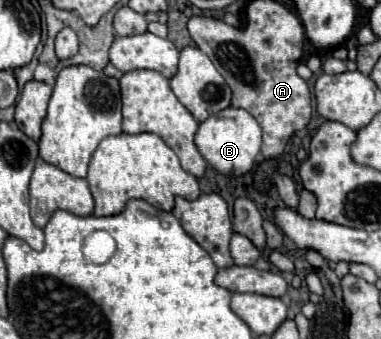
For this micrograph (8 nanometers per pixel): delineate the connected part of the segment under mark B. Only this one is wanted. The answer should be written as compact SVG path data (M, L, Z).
M224 108L222 112L216 112L214 116L208 116L204 122L200 122L198 132L194 136L194 144L204 156L204 160L214 166L220 174L236 172L236 174L246 174L254 166L254 158L260 152L262 144L262 128L250 116L250 112L242 108Z

